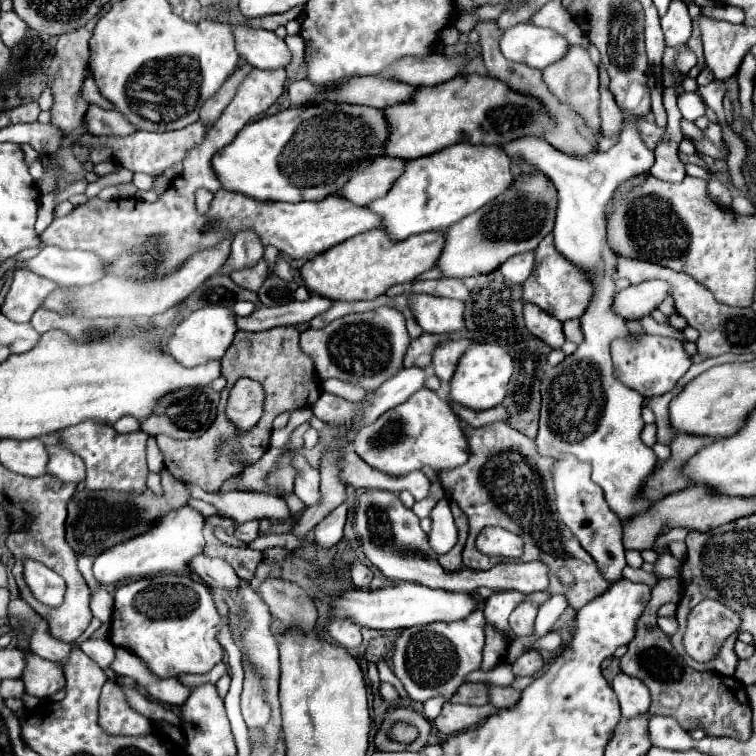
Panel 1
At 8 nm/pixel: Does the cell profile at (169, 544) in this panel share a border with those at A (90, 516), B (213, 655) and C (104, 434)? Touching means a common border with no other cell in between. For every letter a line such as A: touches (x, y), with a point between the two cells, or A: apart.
A: touches (140, 533)
B: touches (155, 574)
C: apart

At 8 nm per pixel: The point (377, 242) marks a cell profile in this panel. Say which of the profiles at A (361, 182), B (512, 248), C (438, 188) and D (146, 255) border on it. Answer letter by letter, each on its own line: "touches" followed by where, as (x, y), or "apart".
A: apart
B: touches (441, 248)
C: touches (409, 236)
D: touches (344, 241)

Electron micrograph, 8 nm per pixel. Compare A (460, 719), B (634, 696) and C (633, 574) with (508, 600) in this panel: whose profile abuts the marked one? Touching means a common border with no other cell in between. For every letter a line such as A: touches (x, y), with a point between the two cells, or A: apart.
A: apart
B: apart
C: apart

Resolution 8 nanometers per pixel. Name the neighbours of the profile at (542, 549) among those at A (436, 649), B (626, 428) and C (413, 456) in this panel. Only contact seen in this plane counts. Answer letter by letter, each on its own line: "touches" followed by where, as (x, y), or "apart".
A: apart
B: touches (538, 453)
C: touches (468, 453)

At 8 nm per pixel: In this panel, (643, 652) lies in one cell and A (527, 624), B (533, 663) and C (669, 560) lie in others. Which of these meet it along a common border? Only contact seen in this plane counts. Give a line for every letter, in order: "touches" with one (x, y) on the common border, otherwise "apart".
A: apart
B: apart
C: touches (669, 577)

